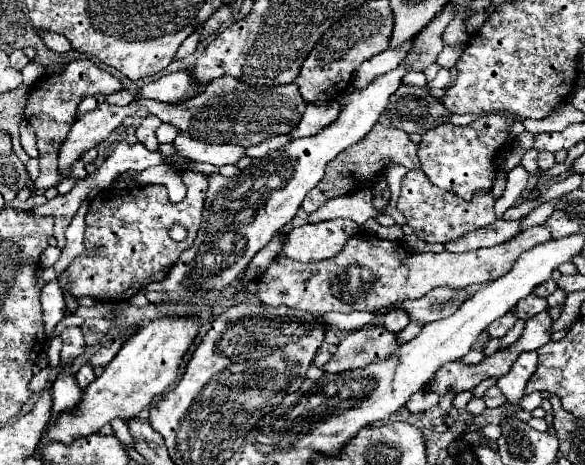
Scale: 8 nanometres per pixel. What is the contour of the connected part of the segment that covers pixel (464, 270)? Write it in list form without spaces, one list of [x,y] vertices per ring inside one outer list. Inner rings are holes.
[[[528,227],[514,239],[488,249],[478,249],[470,253],[412,253],[400,241],[384,241],[376,235],[364,233],[358,237],[350,237],[342,251],[334,259],[308,261],[298,263],[286,259],[282,253],[268,265],[258,279],[258,297],[264,305],[272,307],[294,307],[304,311],[320,311],[320,315],[328,311],[352,313],[352,311],[368,311],[378,313],[386,307],[408,299],[420,299],[428,291],[436,287],[452,287],[464,289],[470,285],[482,285],[498,279],[506,271],[510,271],[514,259],[534,245],[550,241],[552,235],[548,227]]]

